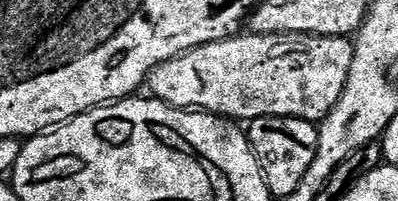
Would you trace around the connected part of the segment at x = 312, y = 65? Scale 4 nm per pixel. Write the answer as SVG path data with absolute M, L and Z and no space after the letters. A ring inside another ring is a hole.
M241 33L231 39L195 47L185 55L158 65L148 76L146 83L149 88L152 86L151 94L155 98L169 103L171 107L206 111L209 115L219 115L233 121L251 121L267 115L323 121L342 97L355 52L353 40L348 37Z

